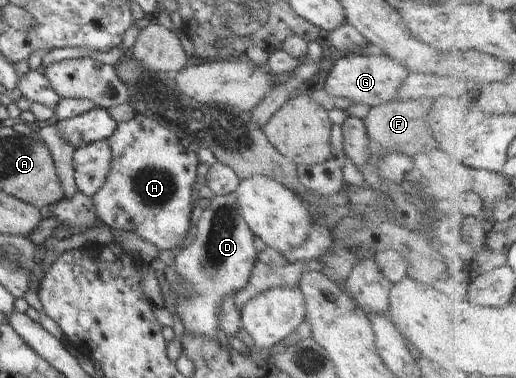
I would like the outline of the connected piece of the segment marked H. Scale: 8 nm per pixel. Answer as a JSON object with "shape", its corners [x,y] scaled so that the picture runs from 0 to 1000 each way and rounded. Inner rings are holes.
{"shape":[[[269,296],[256,317],[231,325],[227,347],[209,365],[219,421],[200,495],[178,521],[192,582],[227,608],[260,614],[312,661],[353,651],[370,616],[372,492],[386,471],[380,460],[384,410],[298,312]]]}

